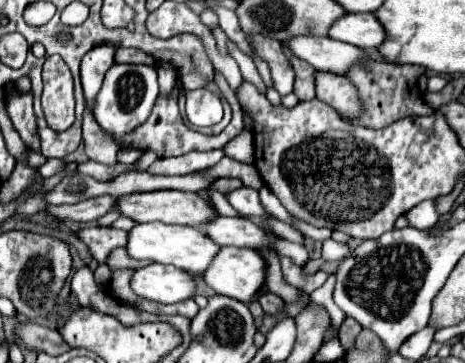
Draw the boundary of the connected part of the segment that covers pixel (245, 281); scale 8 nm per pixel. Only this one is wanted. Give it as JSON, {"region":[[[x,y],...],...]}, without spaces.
{"region":[[[223,246],[203,272],[203,280],[217,294],[249,302],[265,284],[265,260],[251,248]]]}

